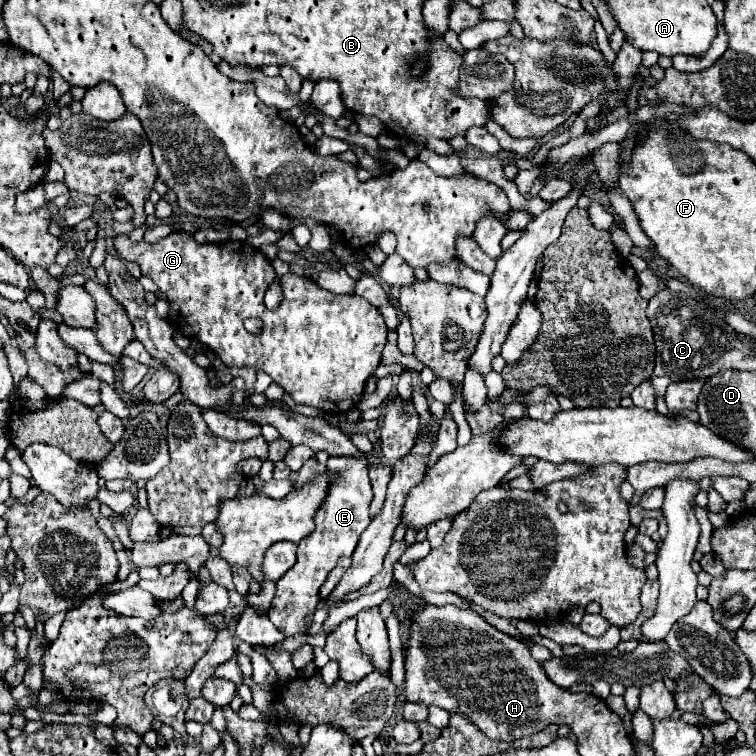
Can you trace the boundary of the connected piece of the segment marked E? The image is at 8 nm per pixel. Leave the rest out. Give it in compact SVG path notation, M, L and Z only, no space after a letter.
M328 458L326 470L328 474L336 474L336 478L332 480L332 486L328 486L328 494L320 504L320 510L316 510L316 528L298 542L298 560L278 580L276 598L268 610L268 618L286 638L306 632L306 618L316 612L320 602L320 586L342 556L352 556L360 534L370 524L368 504L372 500L372 488L366 464L356 458Z

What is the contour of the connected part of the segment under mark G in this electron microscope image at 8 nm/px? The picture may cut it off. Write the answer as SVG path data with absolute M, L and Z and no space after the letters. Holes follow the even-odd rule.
M172 232L156 244L146 244L134 243L127 234L119 234L115 237L114 249L121 259L136 262L142 268L142 274L150 276L166 296L170 304L170 326L186 338L194 338L208 346L226 366L248 366L256 372L266 372L296 404L324 410L324 414L344 414L362 400L364 384L380 364L388 334L384 318L364 298L356 294L336 296L314 284L310 278L288 272L280 278L284 300L270 312L264 306L264 292L268 284L278 278L274 266L260 250L234 240L222 244L198 244L188 232ZM246 318L258 318L262 322L260 334L252 334L242 326Z

